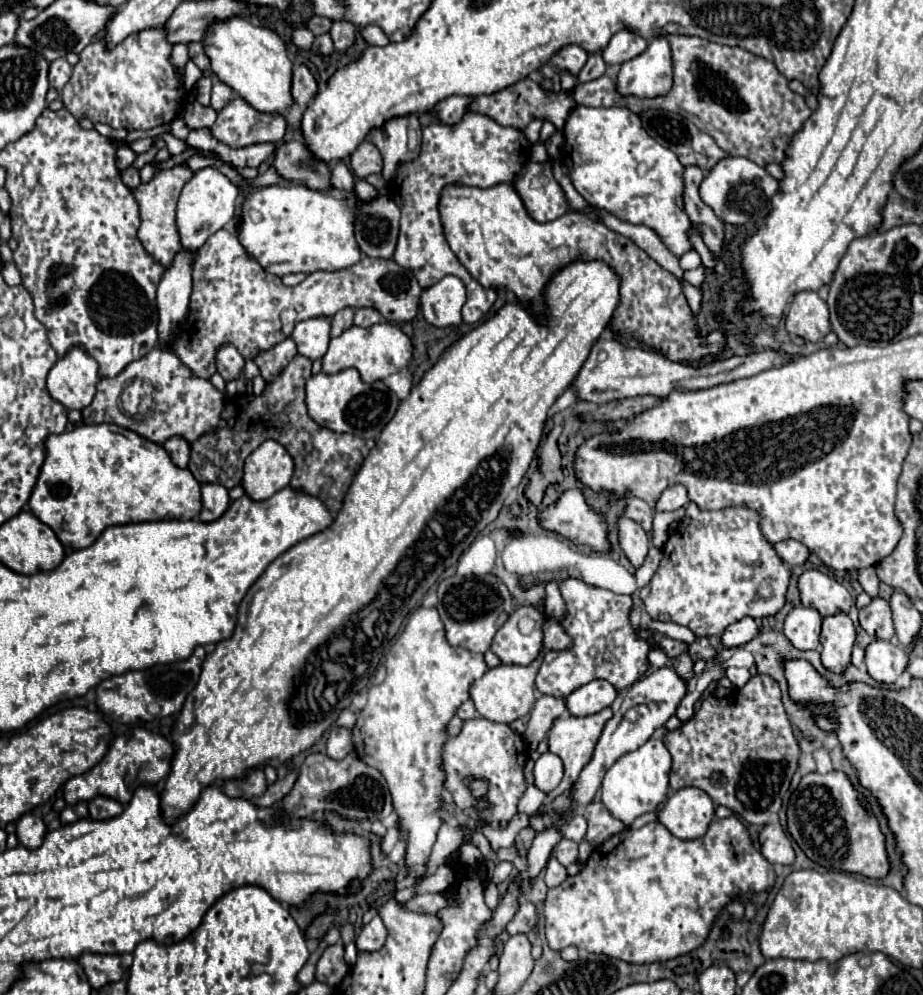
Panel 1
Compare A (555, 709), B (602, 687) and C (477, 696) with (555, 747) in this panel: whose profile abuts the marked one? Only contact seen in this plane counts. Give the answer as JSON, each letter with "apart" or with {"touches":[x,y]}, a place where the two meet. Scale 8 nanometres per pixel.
{"A":{"touches":[552,724]},"B":{"touches":[589,714]},"C":"apart"}

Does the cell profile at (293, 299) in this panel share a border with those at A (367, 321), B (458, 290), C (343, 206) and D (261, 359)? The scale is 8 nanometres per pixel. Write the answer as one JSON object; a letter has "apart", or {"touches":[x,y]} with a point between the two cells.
{"A":{"touches":[372,308]},"B":{"touches":[420,302]},"C":{"touches":[255,257]},"D":{"touches":[270,346]}}

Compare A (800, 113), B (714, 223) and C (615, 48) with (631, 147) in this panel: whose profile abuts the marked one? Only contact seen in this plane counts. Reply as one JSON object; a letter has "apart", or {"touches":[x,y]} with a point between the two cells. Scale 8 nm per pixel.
{"A":{"touches":[608,106]},"B":{"touches":[682,201]},"C":"apart"}

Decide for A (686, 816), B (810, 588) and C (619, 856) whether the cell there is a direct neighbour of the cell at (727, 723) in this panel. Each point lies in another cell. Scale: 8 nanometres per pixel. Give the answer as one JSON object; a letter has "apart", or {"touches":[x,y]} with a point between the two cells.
{"A":{"touches":[697,788]},"B":"apart","C":{"touches":[737,816]}}

